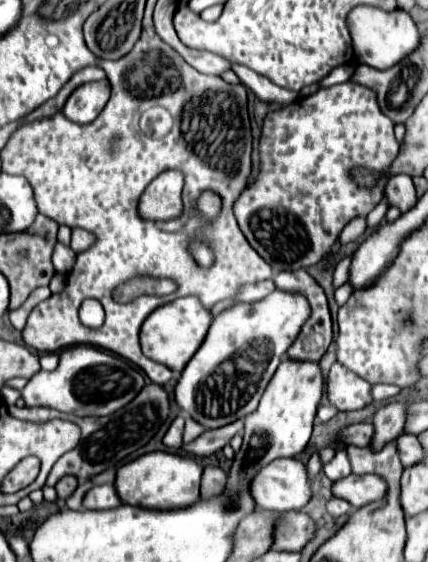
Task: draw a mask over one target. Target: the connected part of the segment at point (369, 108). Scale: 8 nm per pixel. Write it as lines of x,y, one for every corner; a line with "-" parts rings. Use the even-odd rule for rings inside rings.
346,81
342,85
320,89
310,97
298,97
294,103
270,111
264,119
260,137
260,175
234,203
240,231
274,273
312,267
330,253
350,219
368,215
378,205
388,181
386,169
390,169
398,153
400,145
394,139
394,123
390,117
382,115
374,91
356,85
354,81
-
356,169
384,173
384,177
378,179
376,185
364,187
352,177
352,171

